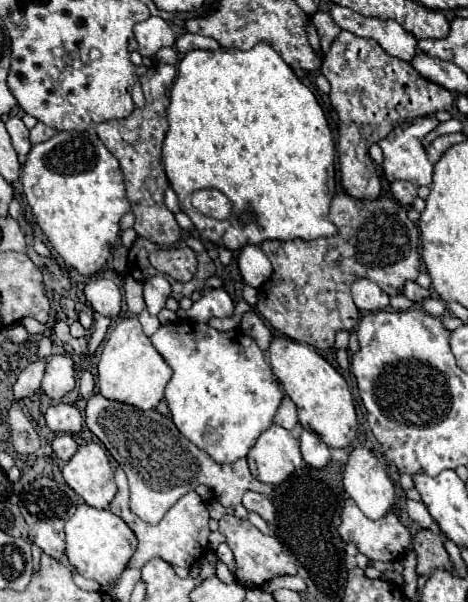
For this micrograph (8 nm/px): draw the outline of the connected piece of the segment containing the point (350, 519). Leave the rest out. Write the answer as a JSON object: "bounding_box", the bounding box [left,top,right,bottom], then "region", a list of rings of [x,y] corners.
{"bounding_box":[339,499,411,561],"region":[[[345,499],[343,513],[341,513],[341,525],[339,525],[339,535],[345,543],[357,545],[359,553],[363,553],[369,559],[377,559],[377,561],[399,561],[411,549],[411,533],[401,523],[401,515],[399,515],[397,505],[385,517],[373,521],[373,519],[367,519],[361,513],[361,509],[353,503],[353,499]]]}

